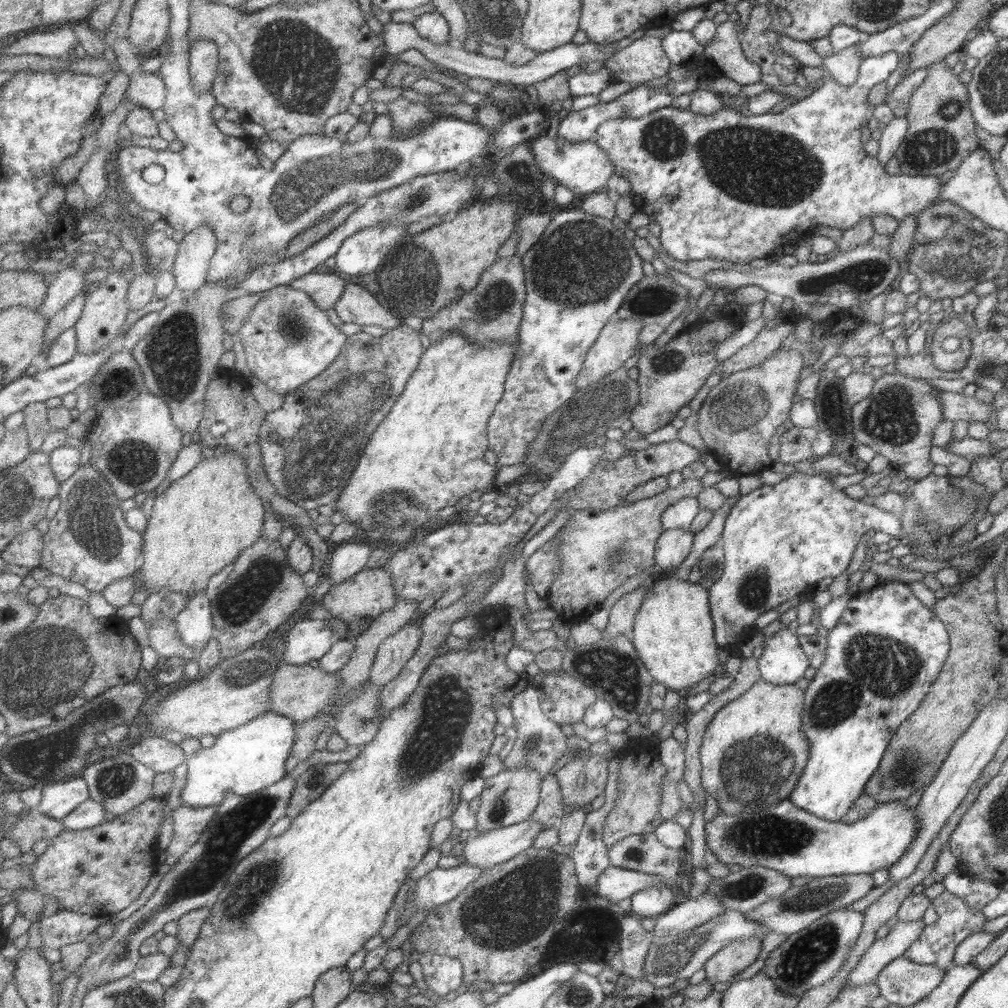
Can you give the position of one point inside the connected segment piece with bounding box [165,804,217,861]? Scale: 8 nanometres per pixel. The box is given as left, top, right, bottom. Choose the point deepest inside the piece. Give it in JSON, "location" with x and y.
{"location":[189,823]}

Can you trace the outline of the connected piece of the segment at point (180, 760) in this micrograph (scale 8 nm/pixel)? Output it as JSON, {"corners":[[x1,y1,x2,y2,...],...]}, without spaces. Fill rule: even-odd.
{"corners":[[144,736,130,752,137,761,153,768,157,774,173,772,177,766,187,764,189,760,179,744,159,737]]}

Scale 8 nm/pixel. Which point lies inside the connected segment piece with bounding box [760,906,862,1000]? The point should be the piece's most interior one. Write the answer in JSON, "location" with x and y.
{"location":[810,957]}

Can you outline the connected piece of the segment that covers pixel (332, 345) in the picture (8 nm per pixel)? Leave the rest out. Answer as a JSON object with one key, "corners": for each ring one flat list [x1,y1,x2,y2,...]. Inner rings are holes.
{"corners":[[287,285,279,286,263,294,263,299,253,309,249,320,237,336,244,346,254,381,262,381,267,388,284,396,325,372,342,354,343,346,347,346,346,340,348,339,348,335,340,327,331,324,327,312,317,306,311,295]]}

